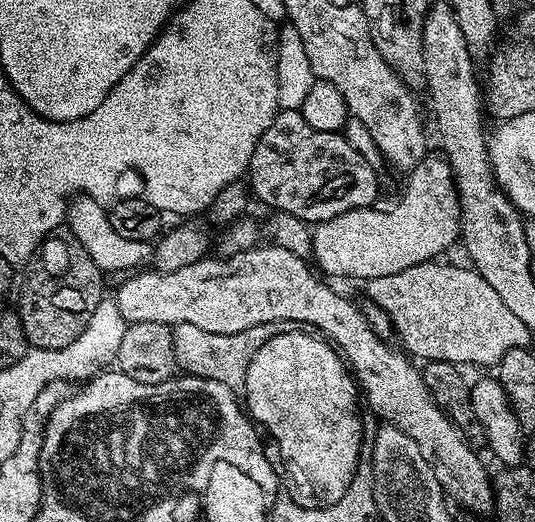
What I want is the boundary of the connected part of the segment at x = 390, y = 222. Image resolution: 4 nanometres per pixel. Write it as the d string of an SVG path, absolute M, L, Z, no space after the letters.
M428 154L413 169L415 180L407 184L403 201L392 212L378 212L378 207L354 208L314 225L311 232L313 260L333 276L388 276L414 264L434 261L461 234L461 201L450 164L442 155Z

